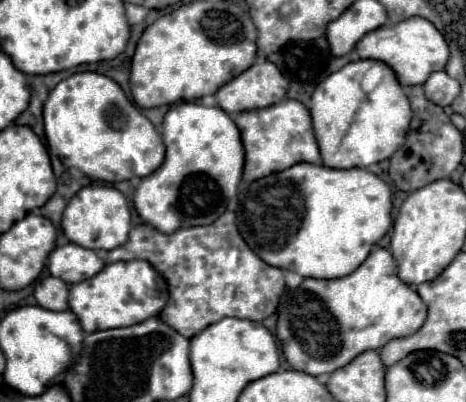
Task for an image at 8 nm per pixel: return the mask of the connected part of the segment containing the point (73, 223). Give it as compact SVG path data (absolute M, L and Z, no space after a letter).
M85 186L67 204L61 220L65 236L89 250L113 250L127 242L131 230L131 216L127 202L113 186Z

